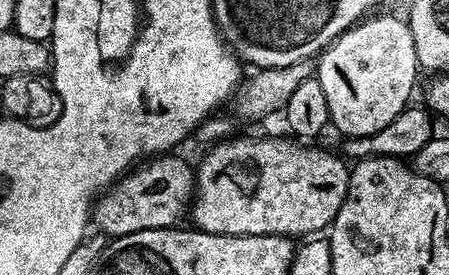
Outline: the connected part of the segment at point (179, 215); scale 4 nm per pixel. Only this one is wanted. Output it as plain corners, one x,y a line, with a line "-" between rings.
157,155
124,174
112,188
101,194
93,204
91,224
109,238
134,235
134,231
174,229
189,216
196,192
196,174
176,155

